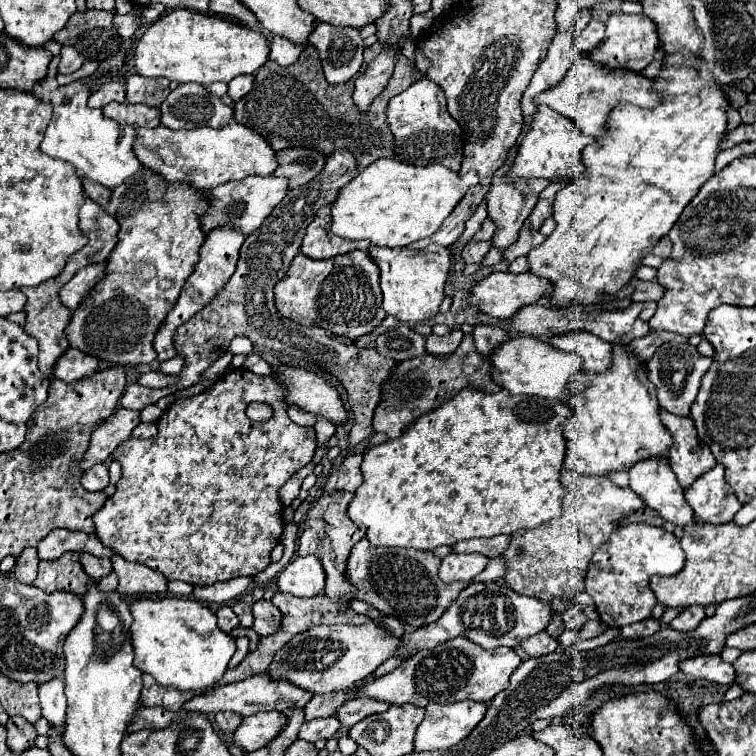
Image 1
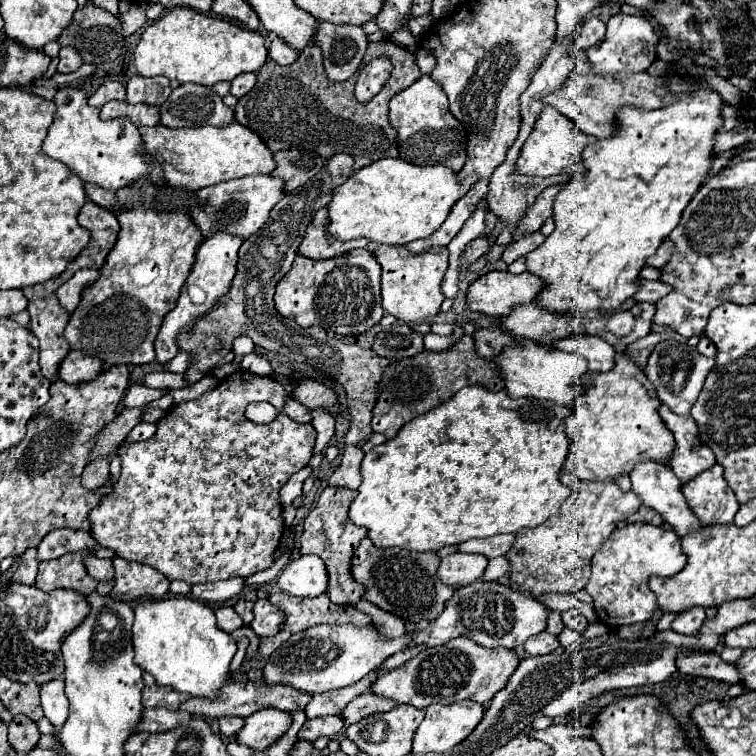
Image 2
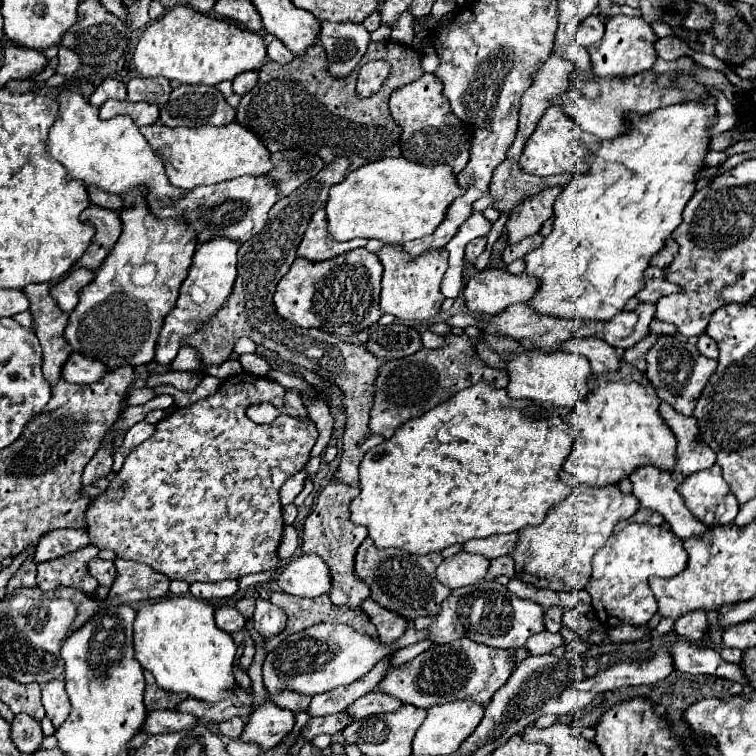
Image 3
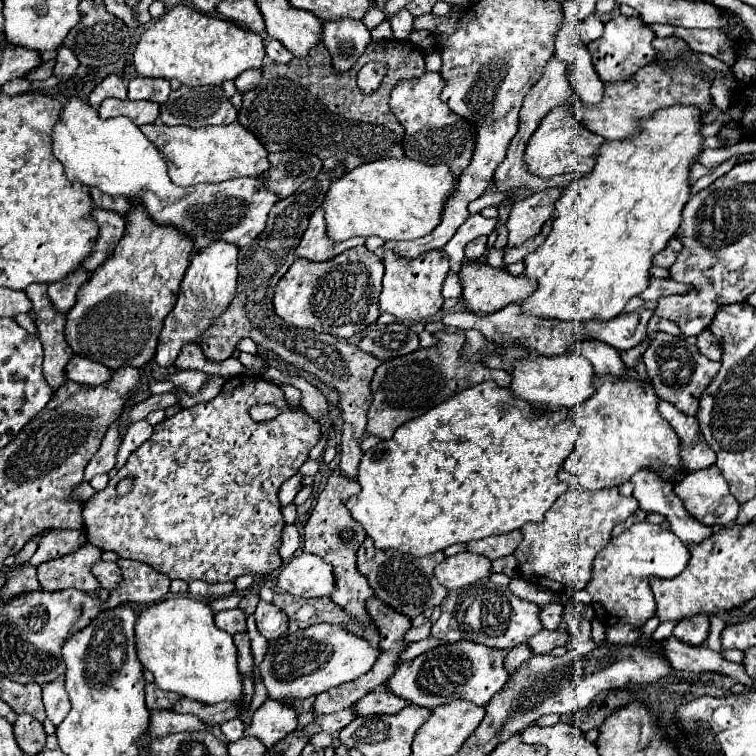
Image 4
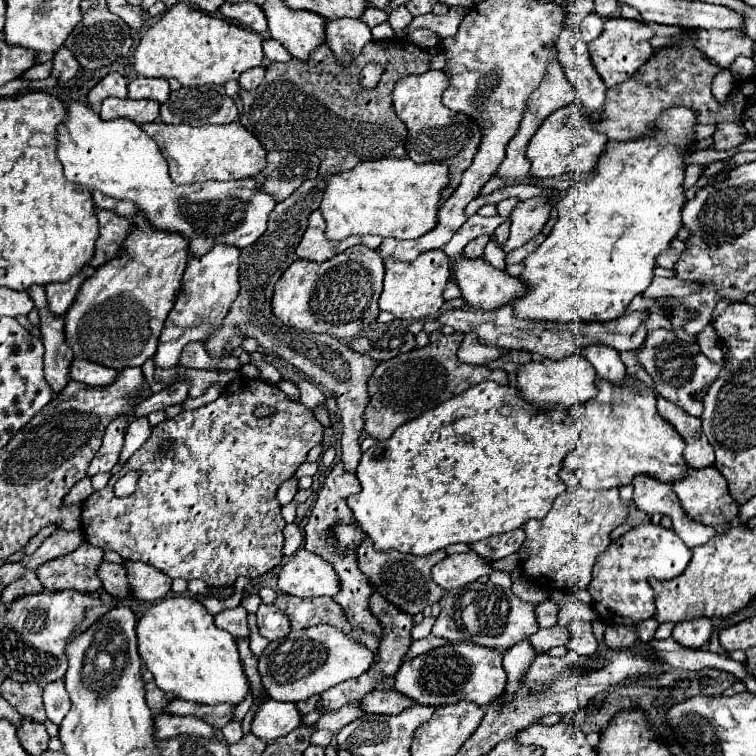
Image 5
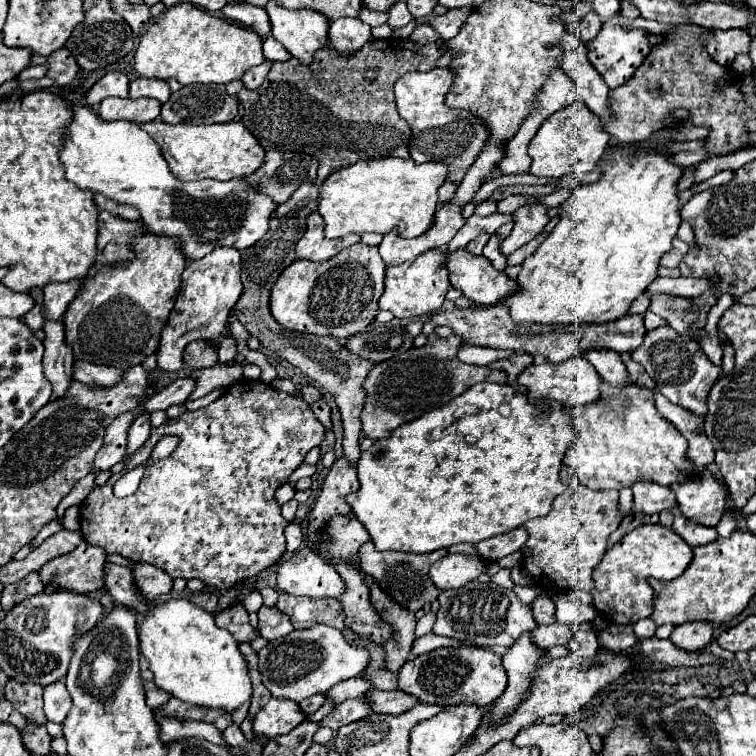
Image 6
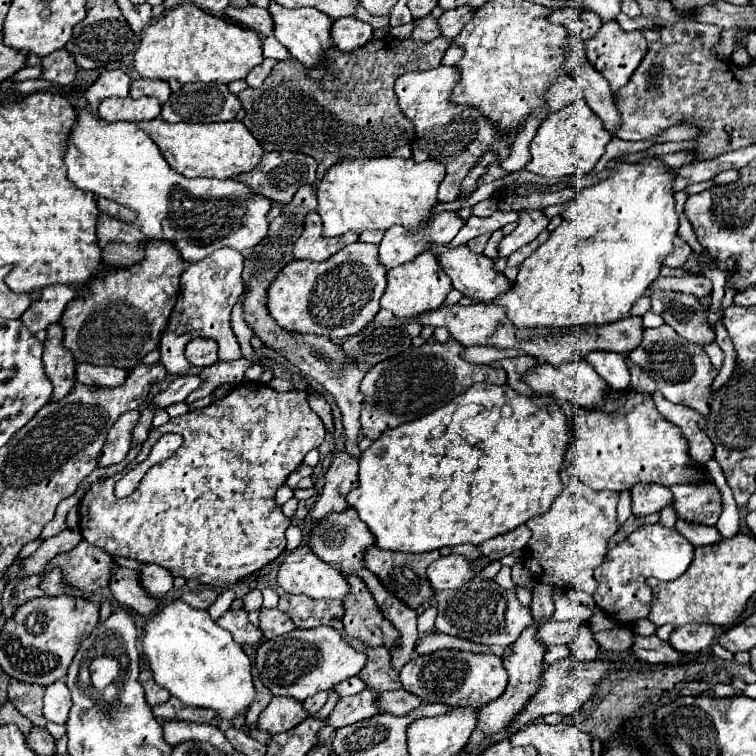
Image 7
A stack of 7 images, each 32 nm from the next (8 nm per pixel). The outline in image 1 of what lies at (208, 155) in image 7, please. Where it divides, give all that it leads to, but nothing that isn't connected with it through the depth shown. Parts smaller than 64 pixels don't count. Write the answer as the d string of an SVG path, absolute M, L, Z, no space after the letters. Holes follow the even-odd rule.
M228 124L220 130L194 128L194 130L170 130L138 128L134 140L136 158L150 170L162 174L170 182L188 182L200 190L216 188L230 180L242 180L244 176L272 176L278 166L276 152L270 142L242 124Z

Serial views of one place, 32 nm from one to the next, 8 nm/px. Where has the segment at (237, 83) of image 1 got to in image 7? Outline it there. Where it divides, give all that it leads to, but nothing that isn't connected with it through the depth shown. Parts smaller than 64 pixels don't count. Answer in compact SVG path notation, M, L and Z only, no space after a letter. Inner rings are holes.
M264 60L262 64L258 64L256 68L252 68L250 72L248 72L248 76L244 78L246 80L246 84L250 86L250 88L260 88L260 84L266 80L266 76L270 74L270 70L272 70L272 66L276 64L276 60Z

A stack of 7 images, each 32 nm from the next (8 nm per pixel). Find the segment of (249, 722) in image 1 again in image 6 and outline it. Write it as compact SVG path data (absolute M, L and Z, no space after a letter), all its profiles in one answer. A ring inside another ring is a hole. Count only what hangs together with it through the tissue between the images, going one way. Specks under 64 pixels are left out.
M270 698L268 704L264 704L262 710L256 714L252 730L254 730L254 734L272 740L274 736L288 734L304 718L306 716L304 716L304 712L300 712L300 708L298 708L296 702Z

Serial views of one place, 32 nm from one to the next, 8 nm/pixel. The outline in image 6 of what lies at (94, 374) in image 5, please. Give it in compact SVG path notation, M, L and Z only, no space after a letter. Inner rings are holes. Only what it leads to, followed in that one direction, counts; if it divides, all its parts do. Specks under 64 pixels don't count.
M76 360L72 370L72 378L88 386L112 386L116 380L120 380L120 376L122 370L118 368L100 368L98 364L88 364L82 360Z

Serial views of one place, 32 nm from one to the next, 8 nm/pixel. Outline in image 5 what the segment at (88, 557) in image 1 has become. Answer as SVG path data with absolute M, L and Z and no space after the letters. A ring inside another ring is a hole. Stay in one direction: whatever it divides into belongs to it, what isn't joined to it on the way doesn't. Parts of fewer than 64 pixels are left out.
M102 562L96 572L98 572L98 578L102 582L102 588L108 594L118 596L122 604L130 604L130 600L128 600L128 588L124 588L124 584L128 584L128 576L124 576L124 568L120 564Z

